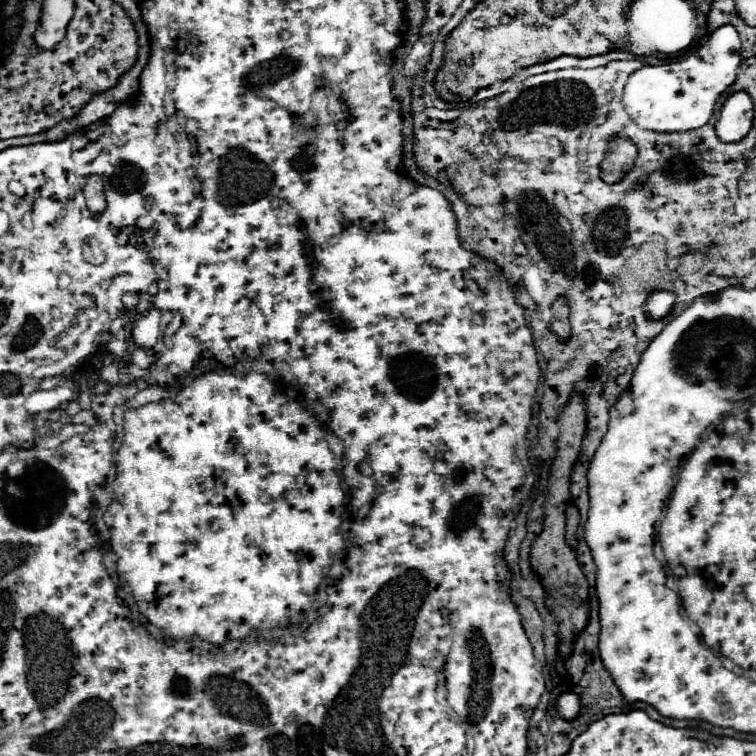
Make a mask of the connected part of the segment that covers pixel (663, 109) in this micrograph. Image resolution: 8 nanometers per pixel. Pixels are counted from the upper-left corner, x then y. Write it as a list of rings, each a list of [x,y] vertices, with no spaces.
[[[732,25],[716,29],[706,43],[682,61],[644,65],[628,77],[622,107],[642,129],[656,133],[692,131],[708,123],[718,97],[734,83],[740,65],[740,37]]]

